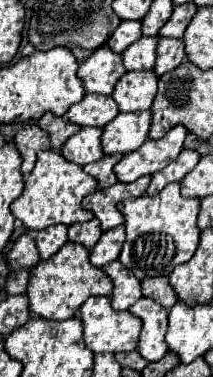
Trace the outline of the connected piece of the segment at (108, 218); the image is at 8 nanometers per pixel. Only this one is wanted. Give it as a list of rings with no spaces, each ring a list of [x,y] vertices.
[[[140,177],[134,183],[116,183],[110,189],[98,189],[96,193],[92,193],[86,199],[86,209],[90,209],[94,213],[94,217],[100,221],[102,231],[114,229],[118,225],[122,225],[122,213],[118,213],[116,205],[122,199],[136,199],[142,197],[146,187],[150,183],[150,177]]]

